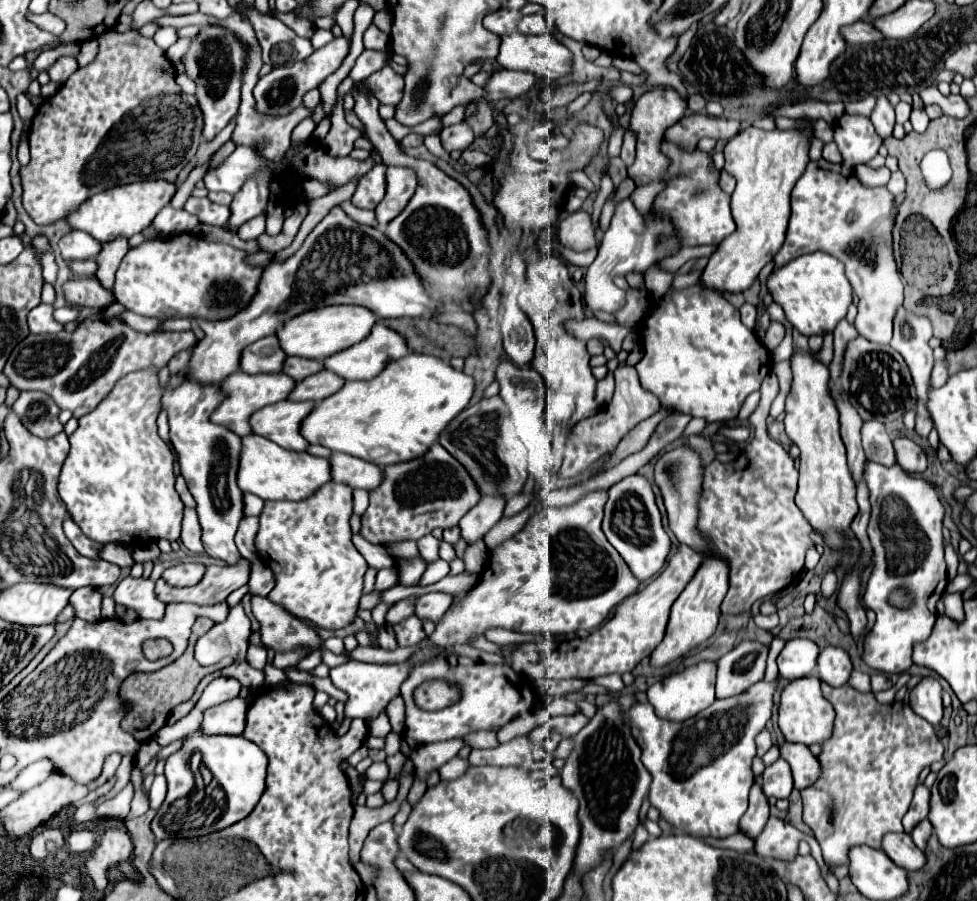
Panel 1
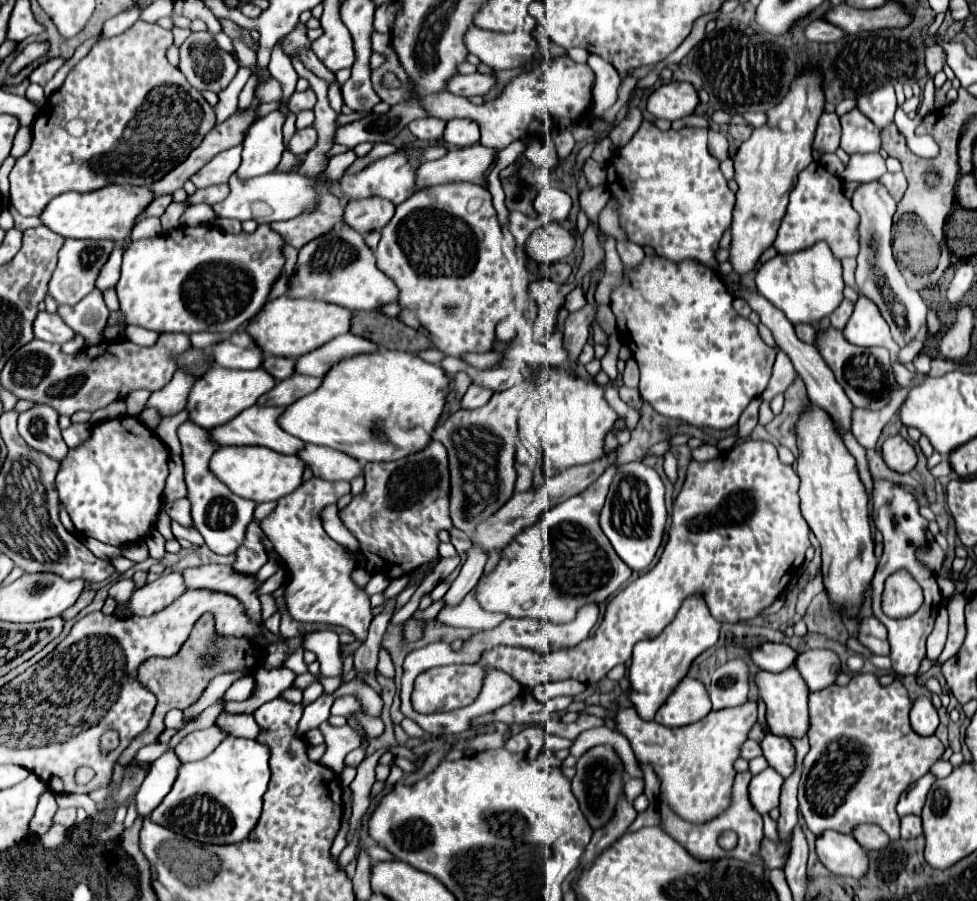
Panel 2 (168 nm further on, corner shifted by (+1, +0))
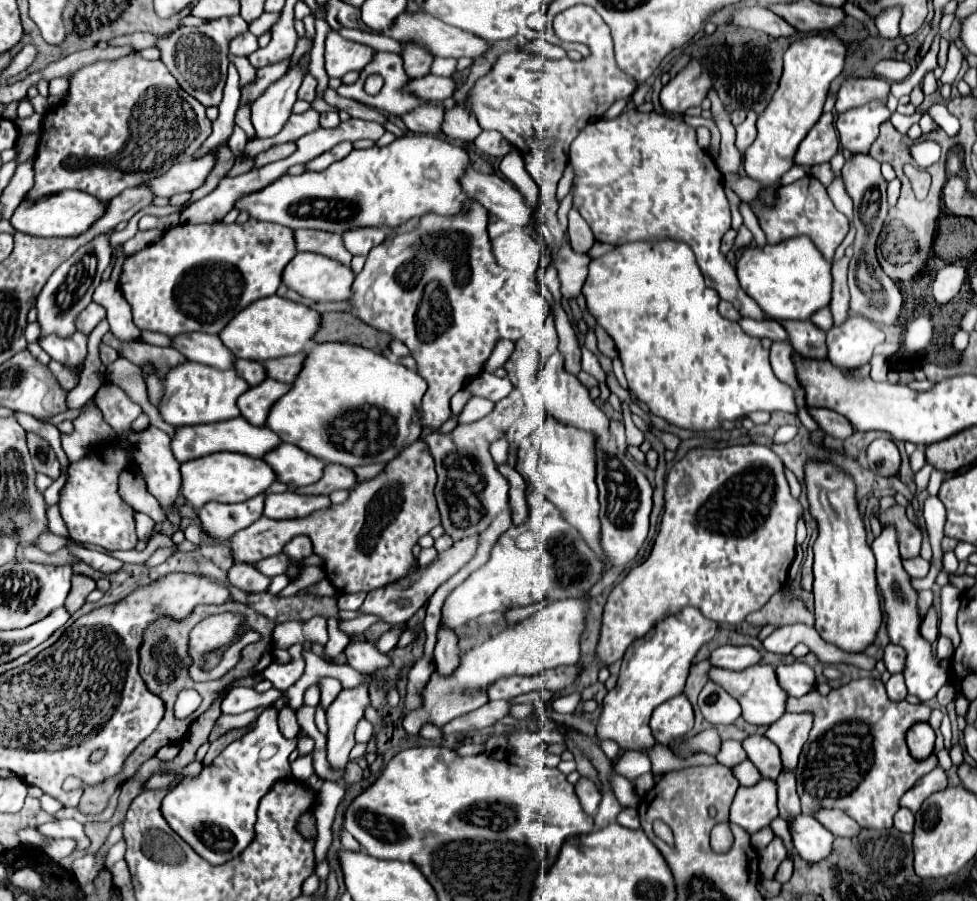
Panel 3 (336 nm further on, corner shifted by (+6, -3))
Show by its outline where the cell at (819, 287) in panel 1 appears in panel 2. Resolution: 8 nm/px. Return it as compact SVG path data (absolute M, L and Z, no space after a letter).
M817 242L811 248L795 254L777 254L763 262L755 274L757 290L773 304L783 310L791 324L815 324L829 316L843 300L843 276L841 262L833 256L827 242Z

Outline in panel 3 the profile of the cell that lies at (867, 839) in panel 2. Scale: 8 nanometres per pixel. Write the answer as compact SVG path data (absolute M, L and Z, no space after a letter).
M818 811L816 819L828 831L832 831L836 837L852 839L854 835L858 835L858 831L862 831L862 827L854 819L850 819L846 813L842 813L842 811Z

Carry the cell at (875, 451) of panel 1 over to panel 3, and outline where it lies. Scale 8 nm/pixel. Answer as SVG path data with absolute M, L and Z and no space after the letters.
M810 409L810 415L818 421L818 425L822 427L822 431L826 435L832 435L836 439L848 439L852 437L856 431L854 427L850 427L850 421L844 415L838 415L836 411L830 409Z

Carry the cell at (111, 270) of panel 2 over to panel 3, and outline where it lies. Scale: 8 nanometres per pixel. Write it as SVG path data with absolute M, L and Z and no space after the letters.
M114 279L102 281L102 285L94 291L94 301L100 303L108 313L110 331L120 341L132 341L140 337L140 329L132 323L132 311L126 299L118 291L118 283Z

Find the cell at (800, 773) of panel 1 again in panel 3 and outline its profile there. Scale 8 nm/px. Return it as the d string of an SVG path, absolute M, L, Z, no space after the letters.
M750 735L748 739L742 741L742 747L748 753L748 759L758 767L762 777L766 779L778 779L782 773L782 761L780 761L780 751L770 739L764 735Z

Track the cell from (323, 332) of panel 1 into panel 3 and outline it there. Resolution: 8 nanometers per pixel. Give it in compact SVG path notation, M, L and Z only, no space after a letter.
M278 295L266 297L256 301L254 305L248 305L246 311L240 311L226 329L222 329L220 339L226 343L226 347L232 349L232 353L240 359L252 359L264 363L266 359L278 359L286 355L294 355L304 351L314 337L314 331L318 331L318 323L322 319L322 313L312 309L306 303L296 303Z

